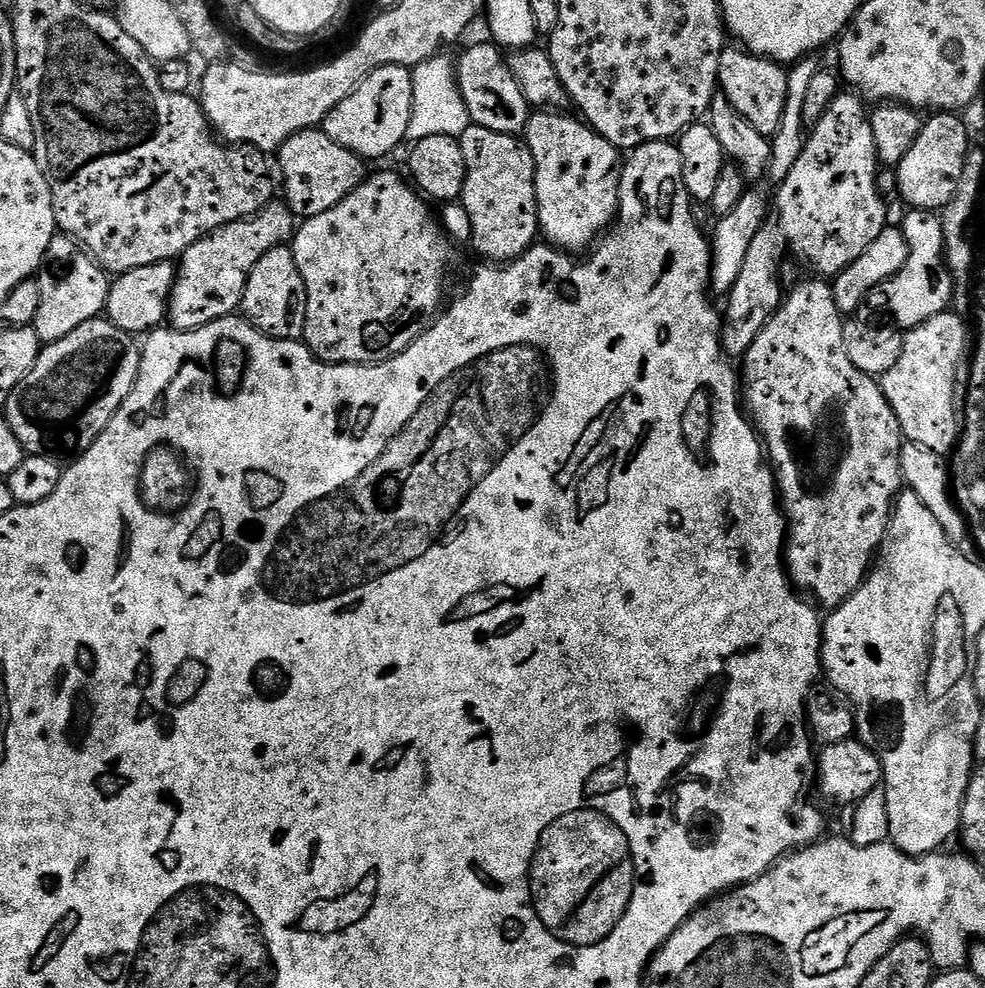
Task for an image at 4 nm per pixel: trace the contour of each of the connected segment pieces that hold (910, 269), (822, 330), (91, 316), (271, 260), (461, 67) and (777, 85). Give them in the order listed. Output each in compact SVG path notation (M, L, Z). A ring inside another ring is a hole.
M912 210L907 214L909 216L902 223L904 240L908 243L906 266L902 266L896 276L877 284L867 299L869 305L889 312L896 319L895 327L900 330L916 328L922 322L949 311L954 291L954 281L944 259L944 235L939 215L932 210Z
M824 278L811 279L802 281L793 292L791 289L785 295L783 304L770 318L770 322L766 322L762 334L758 334L758 338L754 338L754 346L750 346L750 350L746 350L746 354L742 358L744 369L742 367L739 369L738 376L742 381L743 407L756 431L760 433L767 459L774 469L780 503L784 509L784 515L788 517L788 539L784 549L784 563L788 579L801 593L807 594L809 597L817 596L825 604L825 609L831 610L839 608L864 583L864 578L874 563L874 553L884 541L884 535L888 533L892 506L895 504L897 496L900 495L905 481L900 471L902 433L898 418L894 414L890 402L886 402L879 383L871 375L856 369L846 352L846 344L843 342L843 326L846 320L838 310L833 285Z
M58 234L50 242L47 259L56 264L64 264L57 272L39 273L40 297L38 314L32 319L30 327L36 331L41 345L58 342L58 338L66 338L70 330L78 330L82 322L97 319L105 311L108 304L109 273L105 272L91 256L76 253L77 241L71 236Z
M281 246L267 252L254 266L246 282L242 312L248 323L270 338L303 341L307 297L304 279L291 247Z
M487 43L466 49L460 61L455 61L456 81L471 123L486 126L486 130L498 130L498 134L516 136L523 133L528 124L530 106L526 94L522 94L518 82L514 82L514 74L510 74L505 53L495 43Z
M725 47L722 58L718 62L719 91L758 130L758 134L771 138L782 122L782 110L786 110L786 86L788 74L785 65L775 60L767 60L764 56L756 56L743 47Z

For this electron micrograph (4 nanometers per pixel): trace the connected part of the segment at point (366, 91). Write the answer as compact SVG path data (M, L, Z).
M382 66L374 70L365 78L361 84L350 93L330 114L324 119L322 130L338 146L346 146L354 154L358 154L361 160L371 162L380 160L383 156L388 156L399 144L403 145L406 141L406 130L410 126L412 117L412 107L414 106L414 82L412 81L412 69L402 66Z

